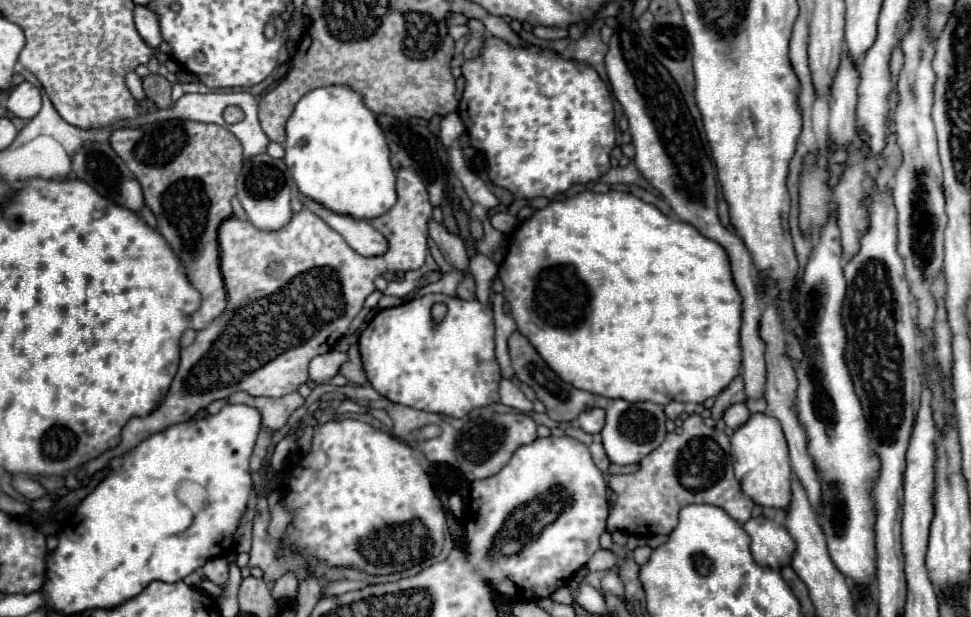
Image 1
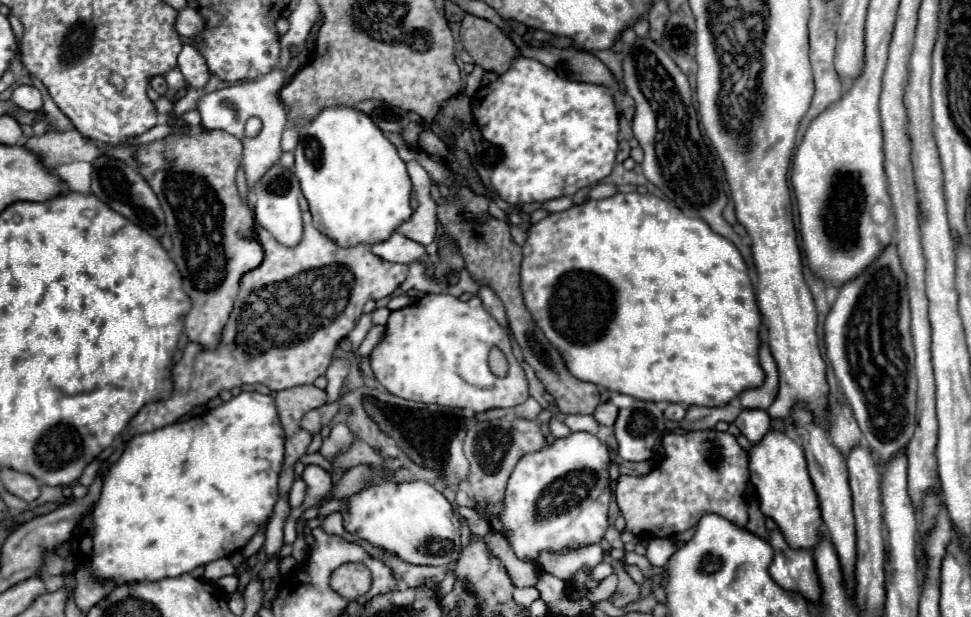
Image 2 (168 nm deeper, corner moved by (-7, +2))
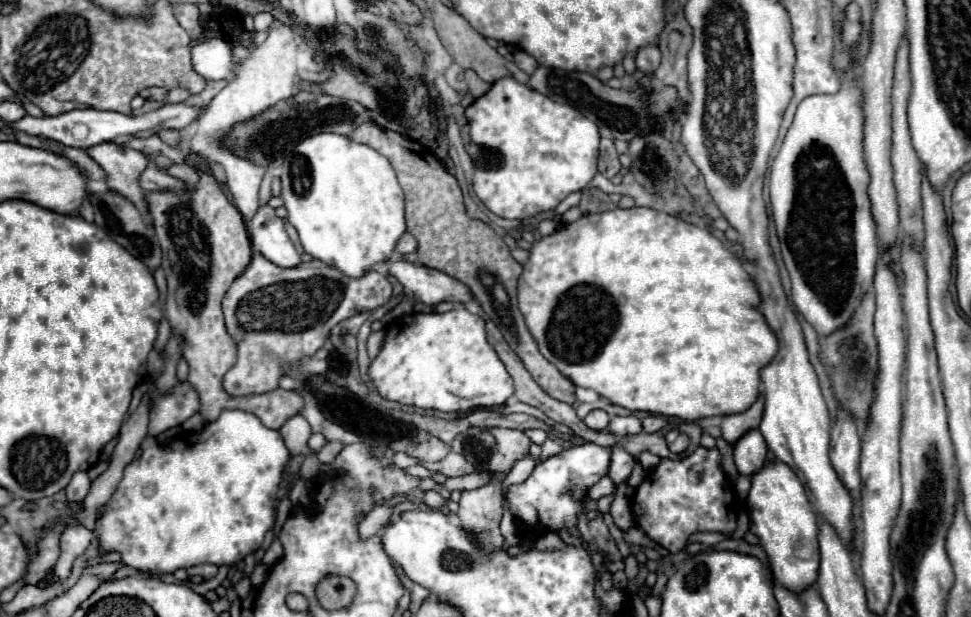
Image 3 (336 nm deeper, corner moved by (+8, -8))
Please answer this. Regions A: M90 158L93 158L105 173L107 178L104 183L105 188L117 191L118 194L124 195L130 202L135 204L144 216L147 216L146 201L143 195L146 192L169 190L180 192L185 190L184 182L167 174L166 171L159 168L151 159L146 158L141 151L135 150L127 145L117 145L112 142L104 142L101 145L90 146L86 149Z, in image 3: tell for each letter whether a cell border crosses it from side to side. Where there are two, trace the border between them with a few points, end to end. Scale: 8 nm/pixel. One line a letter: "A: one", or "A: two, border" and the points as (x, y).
A: two, border (151, 160), (137, 178), (138, 185), (145, 192)

